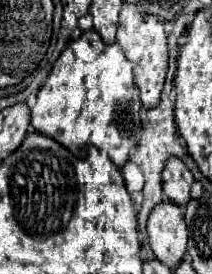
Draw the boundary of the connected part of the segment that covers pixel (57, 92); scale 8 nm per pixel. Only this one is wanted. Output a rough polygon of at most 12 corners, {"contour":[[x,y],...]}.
{"contour":[[84,31],[54,63],[32,127],[124,167],[142,101],[118,43]]}

